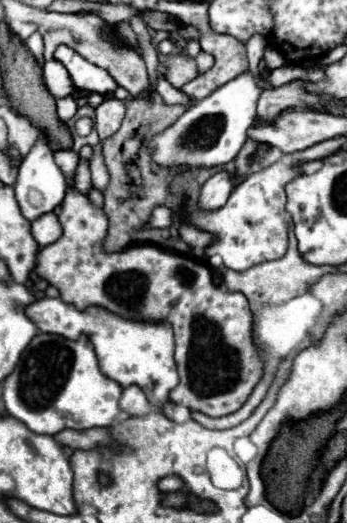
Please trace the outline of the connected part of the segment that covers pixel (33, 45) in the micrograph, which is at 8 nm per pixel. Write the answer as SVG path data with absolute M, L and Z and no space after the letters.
M33 33L29 39L23 41L23 45L35 55L35 59L39 63L43 63L43 37L39 33Z

